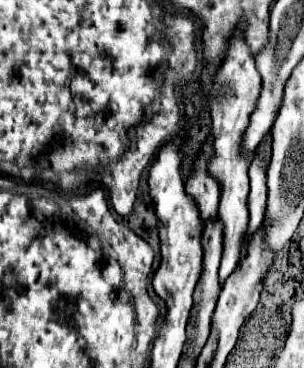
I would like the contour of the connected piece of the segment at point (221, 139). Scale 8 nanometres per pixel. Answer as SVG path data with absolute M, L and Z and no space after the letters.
M241 31L235 33L231 39L229 53L225 57L225 63L217 71L217 81L223 85L223 97L213 101L211 105L211 117L213 117L213 137L215 137L215 155L209 161L209 171L215 175L215 179L221 183L221 203L219 203L219 219L223 221L223 259L219 267L219 279L225 283L225 279L231 275L231 271L239 263L241 255L241 243L247 231L247 195L249 195L249 175L247 169L251 165L253 153L243 149L243 135L249 127L249 117L257 107L257 99L261 93L261 77L255 67L255 59L247 47L247 43L241 37Z

